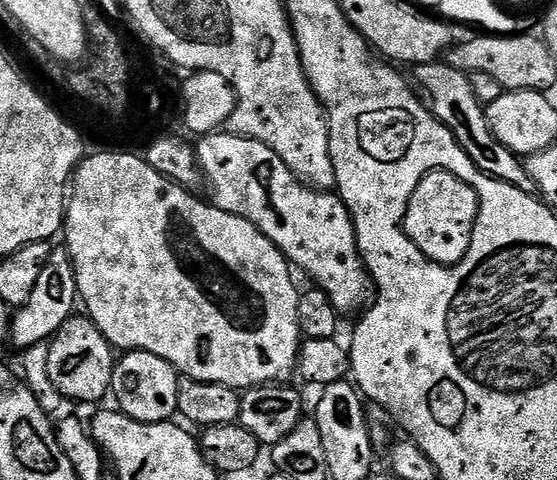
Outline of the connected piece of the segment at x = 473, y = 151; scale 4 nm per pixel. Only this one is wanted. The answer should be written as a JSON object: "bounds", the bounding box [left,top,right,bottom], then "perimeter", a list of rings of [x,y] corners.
{"bounds":[415,61,536,195],"perimeter":[[[447,61],[422,63],[415,71],[415,82],[424,86],[423,94],[430,100],[436,118],[442,121],[442,125],[446,125],[446,129],[450,129],[450,133],[454,133],[466,157],[470,157],[470,161],[474,161],[474,165],[478,165],[482,173],[514,185],[514,189],[522,189],[522,193],[536,195],[536,182],[534,177],[530,177],[525,160],[506,149],[506,145],[502,145],[502,141],[498,141],[498,137],[490,129],[488,112],[485,104],[478,101],[478,93],[474,93],[471,78],[465,72],[451,67]]]}

